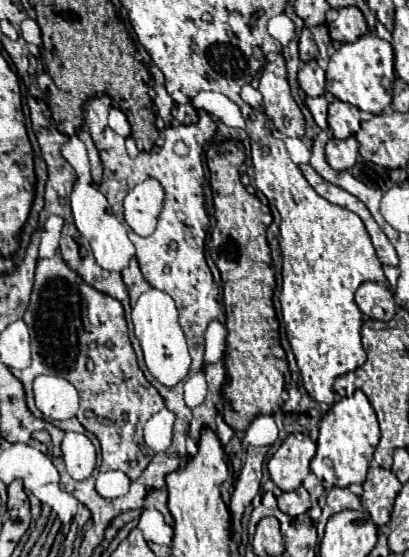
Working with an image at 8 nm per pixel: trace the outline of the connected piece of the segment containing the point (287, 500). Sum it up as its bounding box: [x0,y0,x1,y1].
[277,486,311,516]

